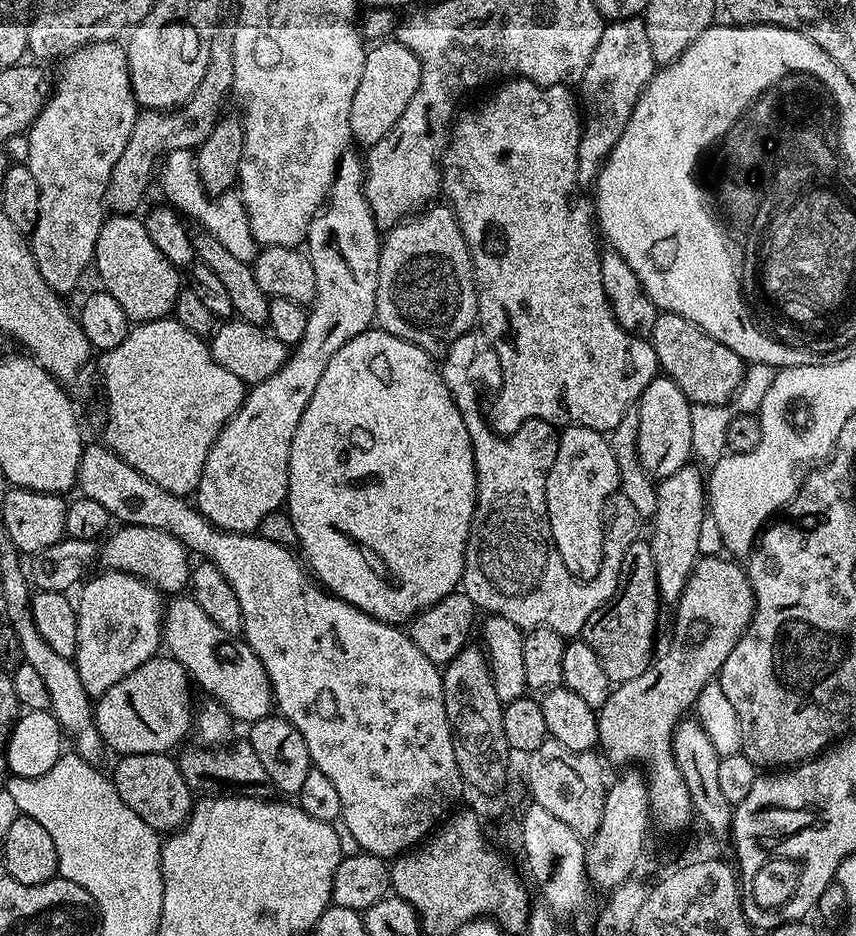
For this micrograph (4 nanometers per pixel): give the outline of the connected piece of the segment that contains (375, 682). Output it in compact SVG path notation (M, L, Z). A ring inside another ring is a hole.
M89 443L85 447L76 478L79 495L94 498L94 502L98 502L109 512L113 521L119 522L121 525L133 524L134 526L165 528L167 532L177 536L184 543L185 548L191 550L195 555L197 552L200 558L207 563L218 566L218 570L224 575L226 582L230 582L234 595L238 598L238 606L242 606L242 622L244 623L242 639L248 643L250 650L254 650L254 654L258 654L258 662L262 662L262 666L270 678L275 711L279 715L285 716L294 726L298 726L302 738L306 738L306 750L310 750L312 766L322 770L322 774L326 774L326 778L330 778L330 782L334 782L334 786L338 790L338 799L342 802L341 817L346 822L350 833L354 834L359 851L369 852L372 856L381 858L395 858L421 843L453 811L452 803L459 798L460 791L465 791L466 785L463 778L460 777L458 763L454 758L455 742L443 701L442 672L438 665L430 662L430 658L426 658L426 654L422 654L422 650L418 650L418 646L414 646L411 635L403 627L376 620L370 614L350 606L345 600L339 600L309 575L305 565L299 559L296 561L287 547L276 545L261 534L223 532L200 513L195 503L189 502L185 497L175 496L162 490L157 484L150 482L142 474L138 474L138 470L134 470L134 466L122 462L122 458L118 458L112 453L111 448L103 443Z

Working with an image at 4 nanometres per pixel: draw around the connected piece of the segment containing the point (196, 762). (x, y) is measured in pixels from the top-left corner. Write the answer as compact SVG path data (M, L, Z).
M240 742L233 748L228 746L199 746L188 748L178 756L180 773L189 788L196 794L213 796L259 796L268 798L274 789L270 782L270 774L262 767L258 754L254 754L254 746Z

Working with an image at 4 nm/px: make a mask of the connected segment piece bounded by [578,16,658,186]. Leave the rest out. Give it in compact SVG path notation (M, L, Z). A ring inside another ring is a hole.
M640 16L605 23L602 38L584 77L578 81L578 104L582 109L582 127L578 142L578 178L588 186L596 179L600 166L614 150L626 122L630 122L634 106L644 88L658 71L654 54L650 50L650 38L646 38L646 26Z

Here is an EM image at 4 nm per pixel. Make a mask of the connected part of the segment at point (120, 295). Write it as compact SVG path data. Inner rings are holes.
M112 214L105 219L96 243L94 272L100 275L99 287L110 294L110 298L118 301L118 306L126 310L129 321L145 324L151 320L163 320L173 315L176 299L182 291L181 273L170 261L150 242L150 234L146 234L143 219L136 214Z

